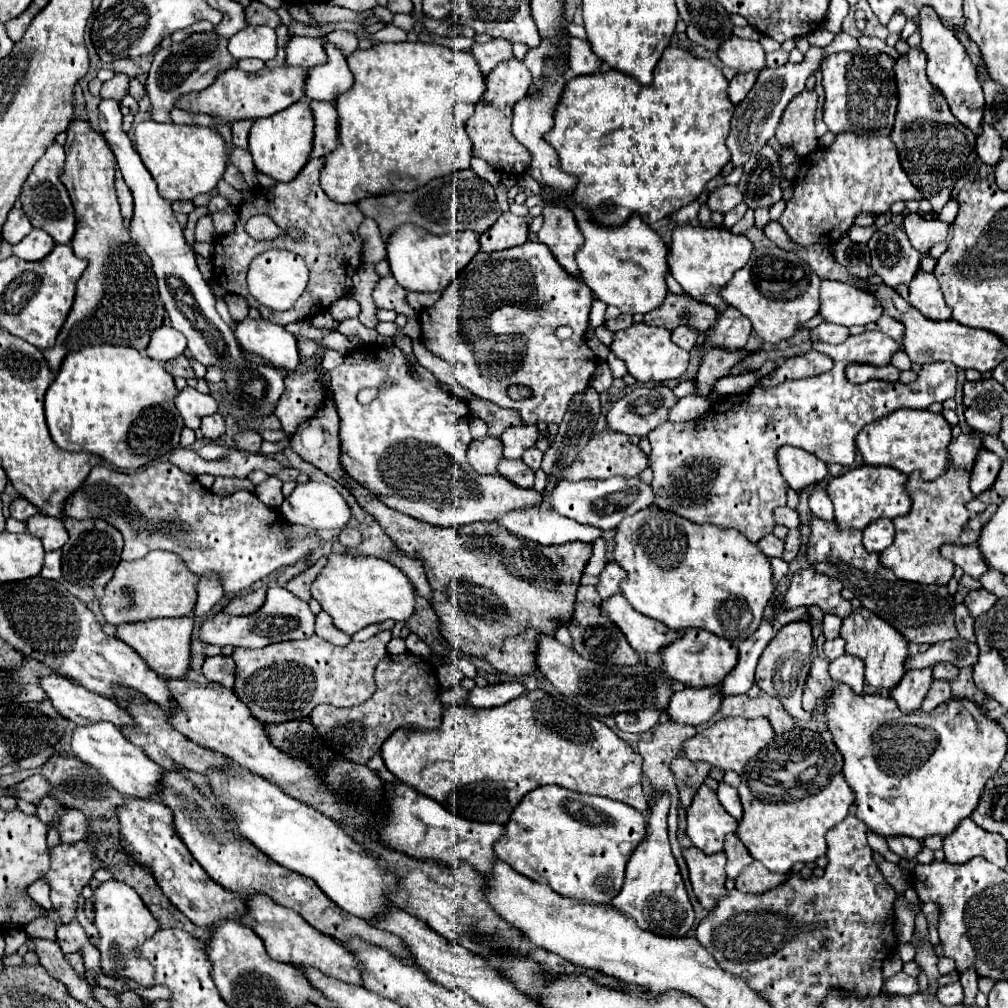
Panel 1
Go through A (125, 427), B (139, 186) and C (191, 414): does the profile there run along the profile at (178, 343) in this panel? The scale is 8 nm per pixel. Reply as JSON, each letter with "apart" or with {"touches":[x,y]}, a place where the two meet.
{"A":{"touches":[153,358]},"B":{"touches":[181,333]},"C":"apart"}

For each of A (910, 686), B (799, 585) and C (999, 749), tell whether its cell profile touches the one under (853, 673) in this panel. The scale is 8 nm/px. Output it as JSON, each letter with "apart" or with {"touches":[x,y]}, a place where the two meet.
{"A":"apart","B":"apart","C":{"touches":[849,687]}}

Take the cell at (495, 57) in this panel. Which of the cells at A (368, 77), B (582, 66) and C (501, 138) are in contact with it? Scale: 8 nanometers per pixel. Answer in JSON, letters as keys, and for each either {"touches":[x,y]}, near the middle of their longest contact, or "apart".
{"A":{"touches":[477,63]},"B":"apart","C":{"touches":[497,65]}}

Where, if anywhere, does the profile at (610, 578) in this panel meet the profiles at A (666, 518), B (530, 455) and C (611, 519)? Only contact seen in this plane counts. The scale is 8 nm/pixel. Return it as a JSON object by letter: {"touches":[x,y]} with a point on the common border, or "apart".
{"A":{"touches":[624,572]},"B":"apart","C":"apart"}

